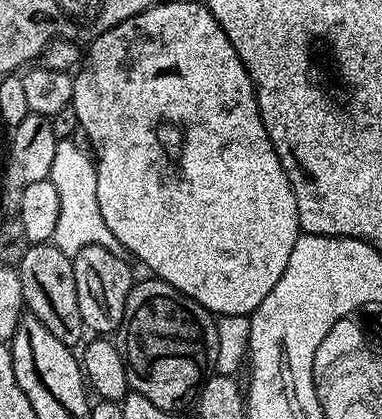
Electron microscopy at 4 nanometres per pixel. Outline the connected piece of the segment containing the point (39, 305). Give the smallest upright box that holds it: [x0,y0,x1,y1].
[18,243,84,347]

